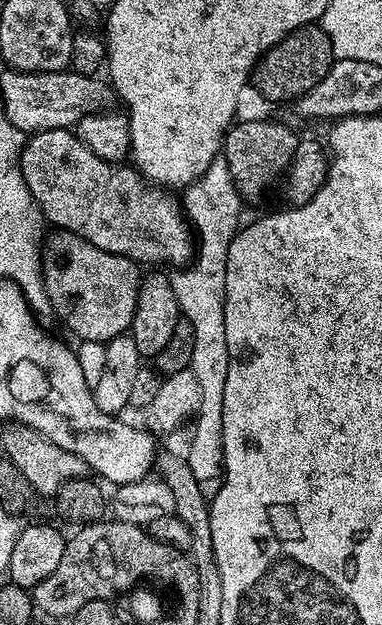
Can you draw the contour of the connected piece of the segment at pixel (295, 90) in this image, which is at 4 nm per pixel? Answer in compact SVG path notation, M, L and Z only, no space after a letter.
M310 25L295 29L283 41L273 46L253 68L251 76L252 86L257 86L257 91L265 99L273 103L285 103L295 101L307 89L315 89L334 63L331 41L327 33L319 25Z

